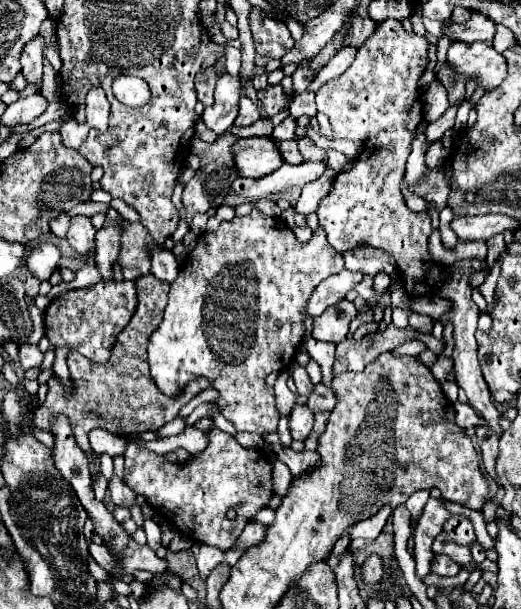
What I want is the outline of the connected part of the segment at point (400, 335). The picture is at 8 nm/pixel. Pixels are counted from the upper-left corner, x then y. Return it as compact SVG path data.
M394 324L386 328L382 334L370 334L360 340L346 338L336 346L336 362L334 362L334 376L342 372L362 372L366 364L374 362L382 352L390 352L394 346L412 340L414 334L418 334L414 328L400 330Z

